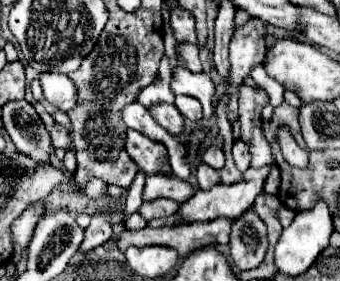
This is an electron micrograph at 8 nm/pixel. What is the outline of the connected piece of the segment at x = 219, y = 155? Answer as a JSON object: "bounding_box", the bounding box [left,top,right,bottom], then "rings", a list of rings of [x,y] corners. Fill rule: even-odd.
{"bounding_box":[201,146,225,170],"rings":[[[211,146],[211,148],[207,148],[207,150],[201,154],[201,160],[203,160],[205,164],[209,164],[211,168],[219,170],[219,168],[225,164],[225,154],[223,154],[221,148]]]}

